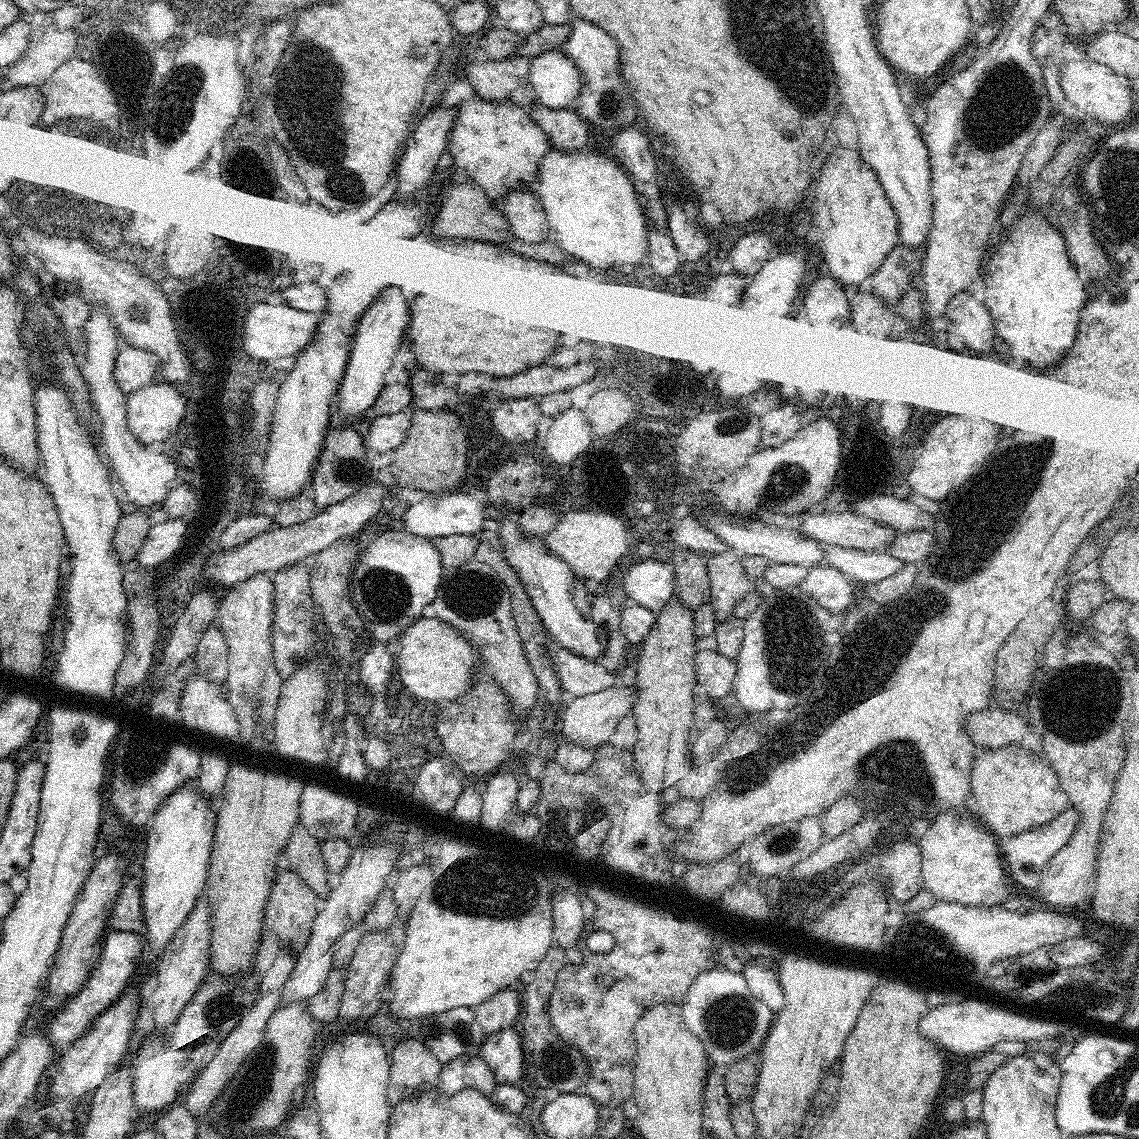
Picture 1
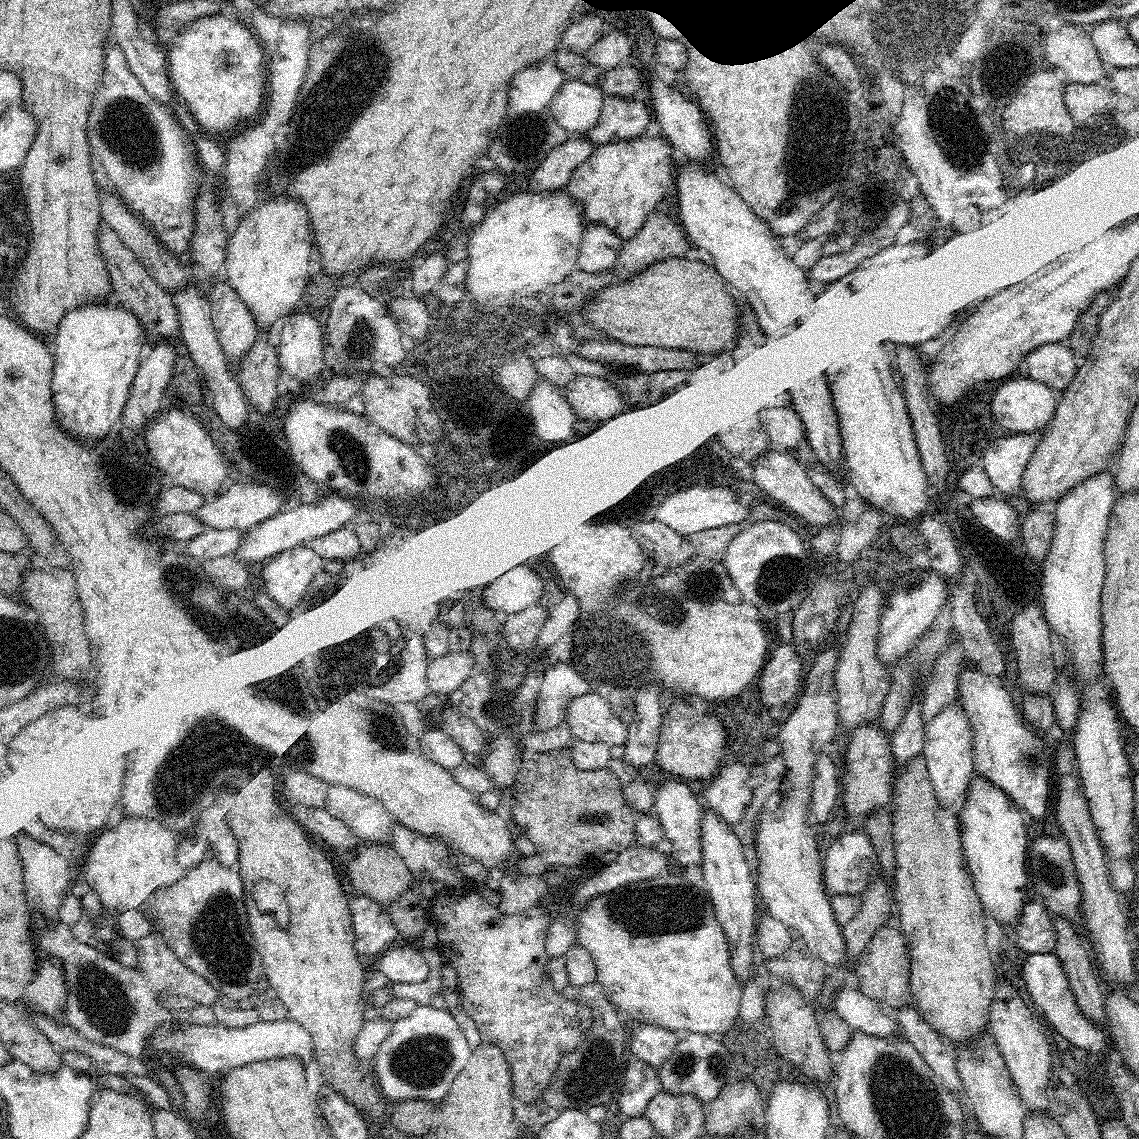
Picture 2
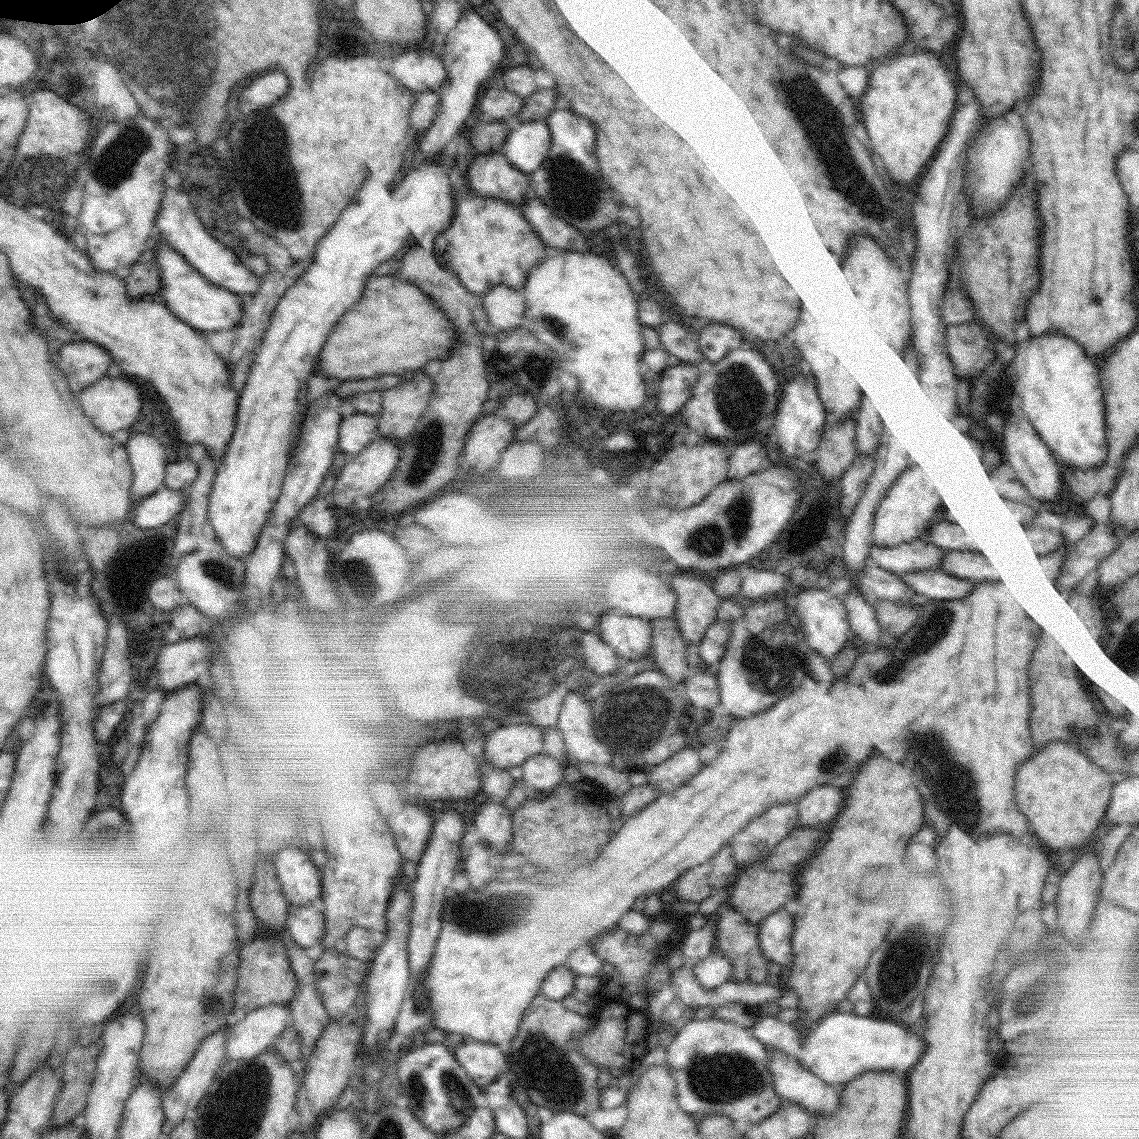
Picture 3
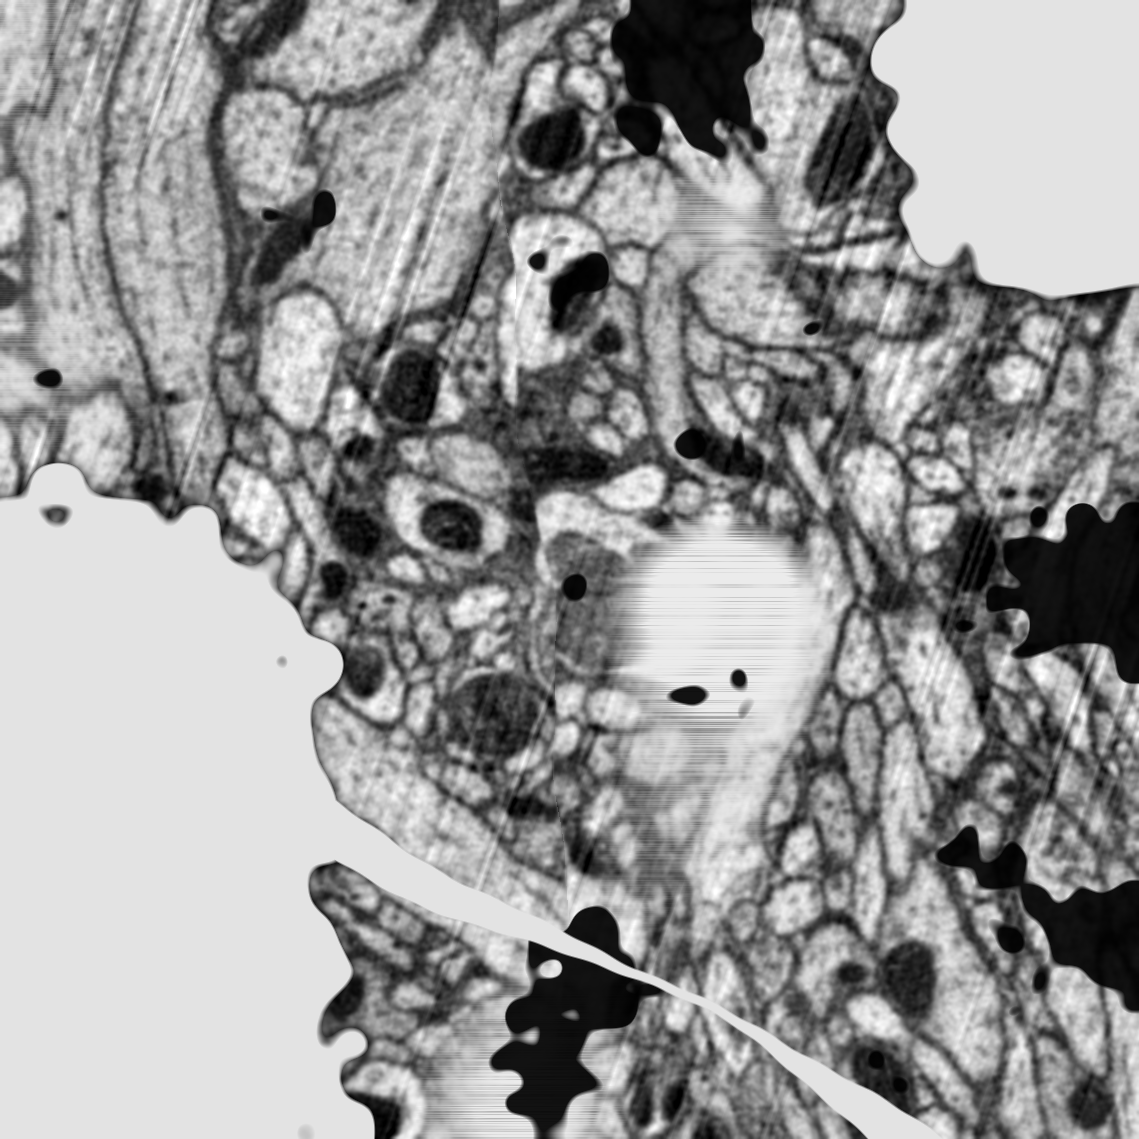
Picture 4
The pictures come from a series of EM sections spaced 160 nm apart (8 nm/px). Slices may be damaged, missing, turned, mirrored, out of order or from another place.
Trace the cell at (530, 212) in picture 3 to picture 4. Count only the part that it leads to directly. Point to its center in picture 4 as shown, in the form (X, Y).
(565, 191)

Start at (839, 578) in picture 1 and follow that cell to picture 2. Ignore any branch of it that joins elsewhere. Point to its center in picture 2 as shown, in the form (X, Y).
(286, 576)

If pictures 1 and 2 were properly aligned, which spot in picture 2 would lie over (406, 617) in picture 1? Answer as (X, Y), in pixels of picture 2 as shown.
(768, 603)

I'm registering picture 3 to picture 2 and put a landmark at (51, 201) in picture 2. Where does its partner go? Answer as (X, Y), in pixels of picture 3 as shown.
(1081, 214)

